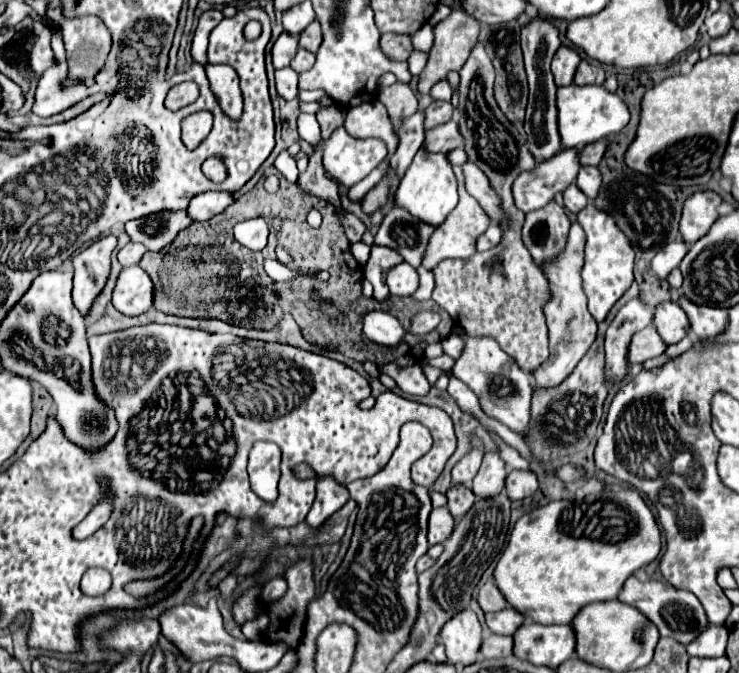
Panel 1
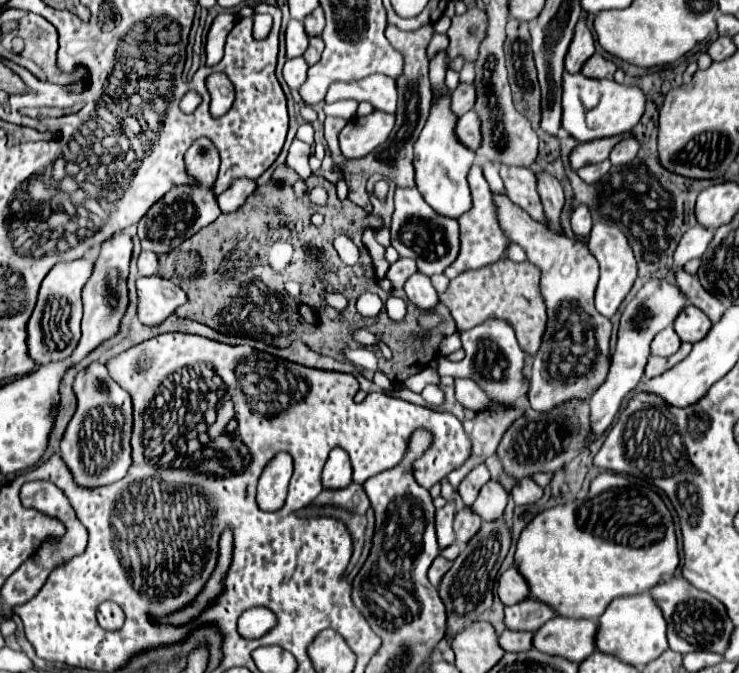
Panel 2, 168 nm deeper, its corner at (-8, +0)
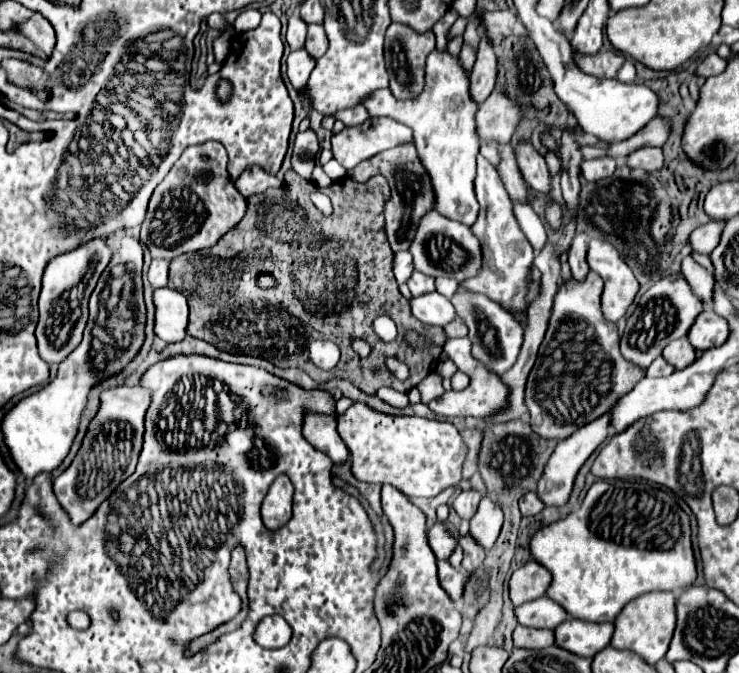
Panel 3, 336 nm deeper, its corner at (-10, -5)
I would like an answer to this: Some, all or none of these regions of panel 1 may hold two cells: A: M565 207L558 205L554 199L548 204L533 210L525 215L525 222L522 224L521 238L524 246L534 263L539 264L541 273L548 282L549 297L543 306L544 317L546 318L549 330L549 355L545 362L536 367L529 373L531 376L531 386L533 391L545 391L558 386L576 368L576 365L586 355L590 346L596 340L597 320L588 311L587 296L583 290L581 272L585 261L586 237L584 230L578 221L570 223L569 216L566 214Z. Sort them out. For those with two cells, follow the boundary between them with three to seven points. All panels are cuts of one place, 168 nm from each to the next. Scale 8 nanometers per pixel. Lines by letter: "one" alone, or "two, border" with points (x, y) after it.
A: two, border (571, 224), (564, 247), (552, 258), (544, 260), (539, 264)

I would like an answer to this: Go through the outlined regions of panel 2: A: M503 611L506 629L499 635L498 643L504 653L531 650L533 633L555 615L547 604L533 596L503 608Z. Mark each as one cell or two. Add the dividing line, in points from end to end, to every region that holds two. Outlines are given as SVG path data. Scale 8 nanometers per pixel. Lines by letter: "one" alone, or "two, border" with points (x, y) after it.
A: two, border (506, 629), (520, 630), (533, 632)

